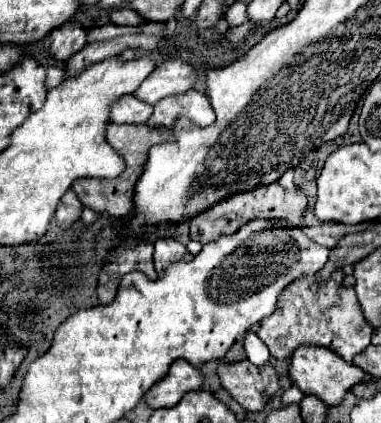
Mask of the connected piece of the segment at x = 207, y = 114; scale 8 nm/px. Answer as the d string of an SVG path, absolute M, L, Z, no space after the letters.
M192 90L184 96L172 96L168 100L156 102L148 124L152 128L172 128L178 118L188 118L196 126L210 126L216 120L216 114L208 102L208 96Z

